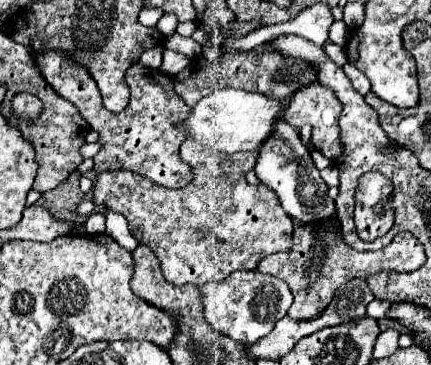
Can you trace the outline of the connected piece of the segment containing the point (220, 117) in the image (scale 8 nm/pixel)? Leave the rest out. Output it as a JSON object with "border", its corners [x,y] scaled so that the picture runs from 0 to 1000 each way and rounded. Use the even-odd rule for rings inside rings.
{"border":[[[508,244],[471,266],[443,299],[443,321],[425,332],[420,348],[434,359],[434,375],[452,381],[471,403],[490,403],[513,419],[592,414],[633,364],[633,337],[652,315],[652,282],[638,271],[559,244]]]}

